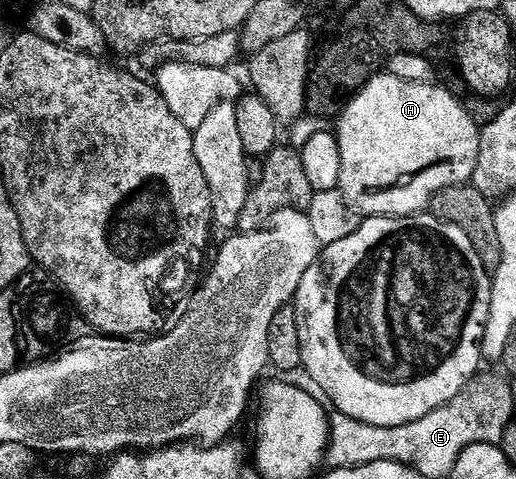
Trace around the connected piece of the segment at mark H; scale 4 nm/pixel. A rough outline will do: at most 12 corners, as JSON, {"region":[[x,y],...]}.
{"region":[[377,74],[343,105],[338,191],[423,213],[478,166],[481,125],[433,82]]}

